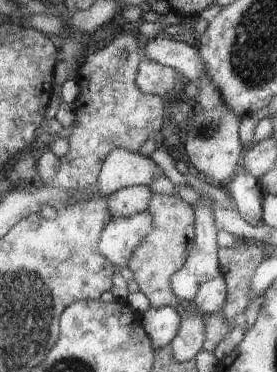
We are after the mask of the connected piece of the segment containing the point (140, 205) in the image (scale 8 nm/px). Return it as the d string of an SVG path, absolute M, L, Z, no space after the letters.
M135 185L117 191L107 198L112 218L145 212L149 208L152 196L148 185Z

